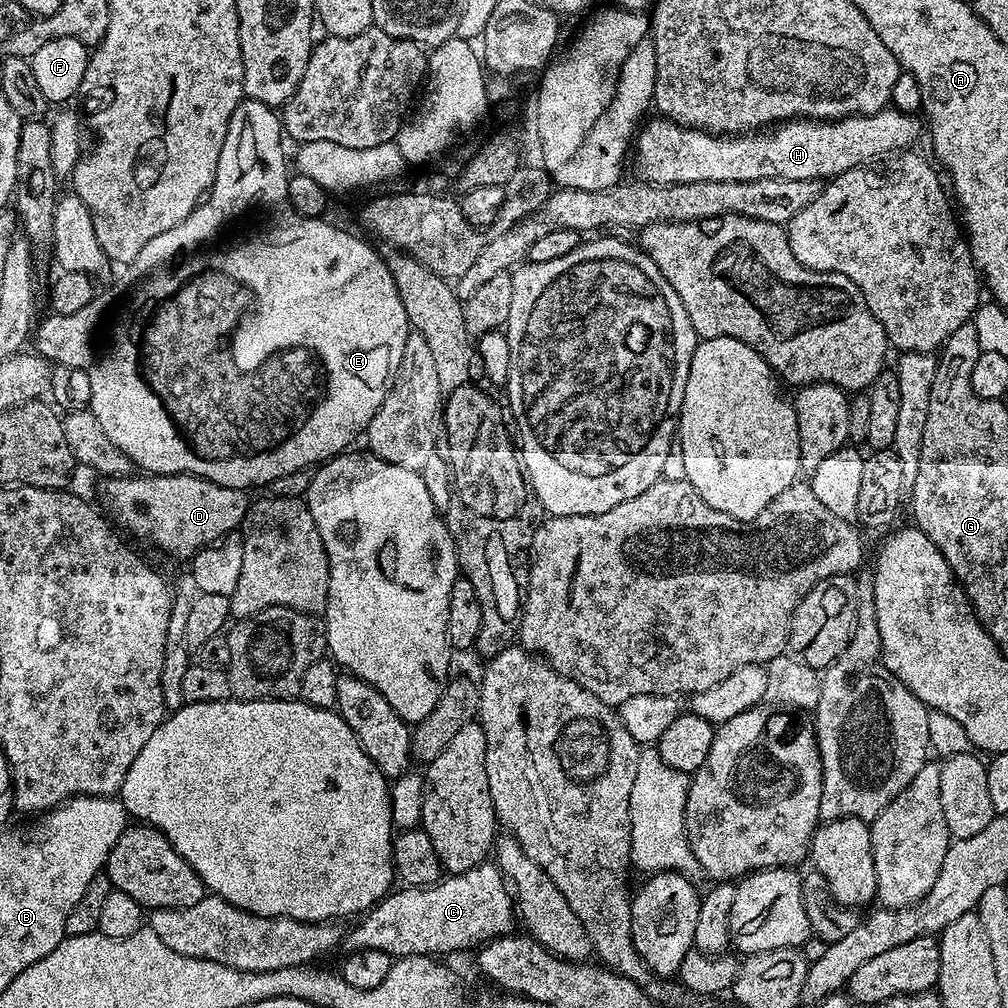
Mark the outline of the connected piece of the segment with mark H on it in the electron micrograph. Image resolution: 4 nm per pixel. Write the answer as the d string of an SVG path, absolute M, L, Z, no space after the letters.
M891 106L872 116L843 116L834 121L797 118L763 134L713 134L698 128L684 128L672 120L655 119L649 119L634 137L636 172L640 175L637 177L645 184L689 184L699 180L742 183L762 178L800 178L824 182L851 168L867 165L877 158L888 158L901 150L911 149L920 132L922 136L922 124L916 116L908 116Z

